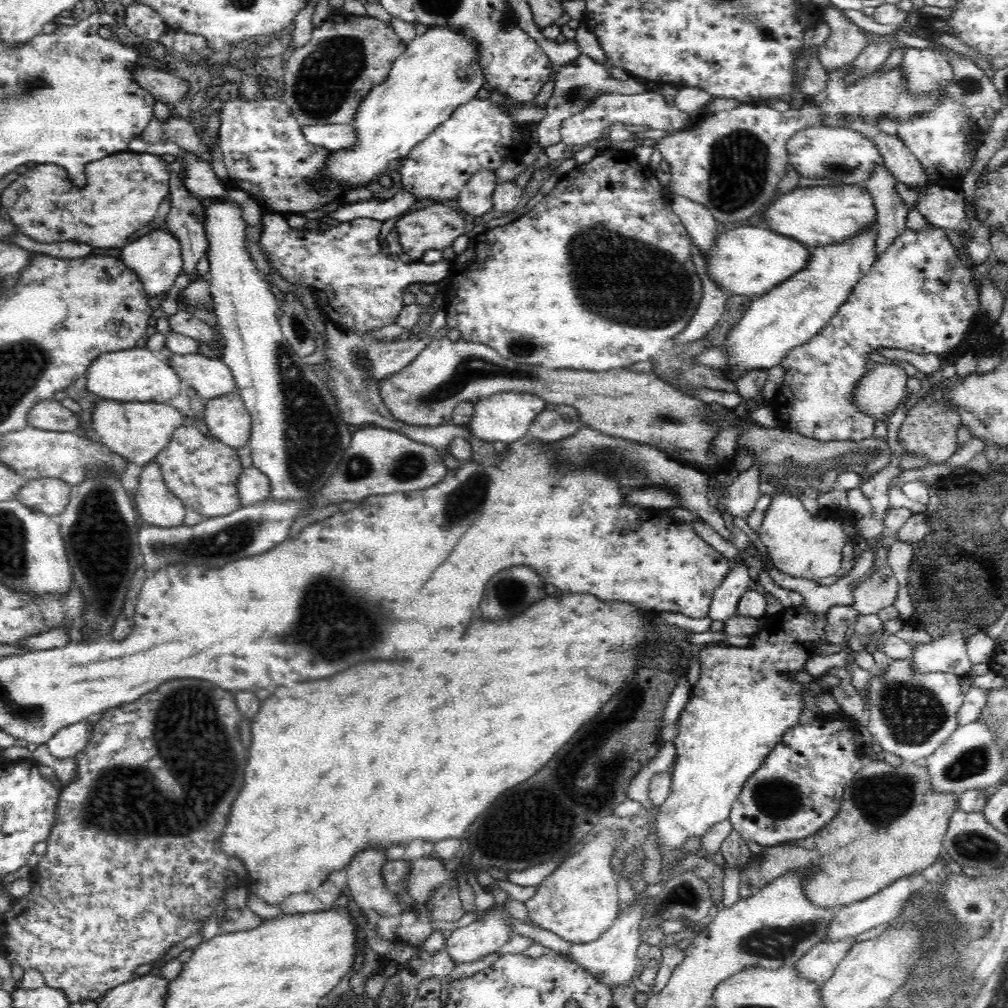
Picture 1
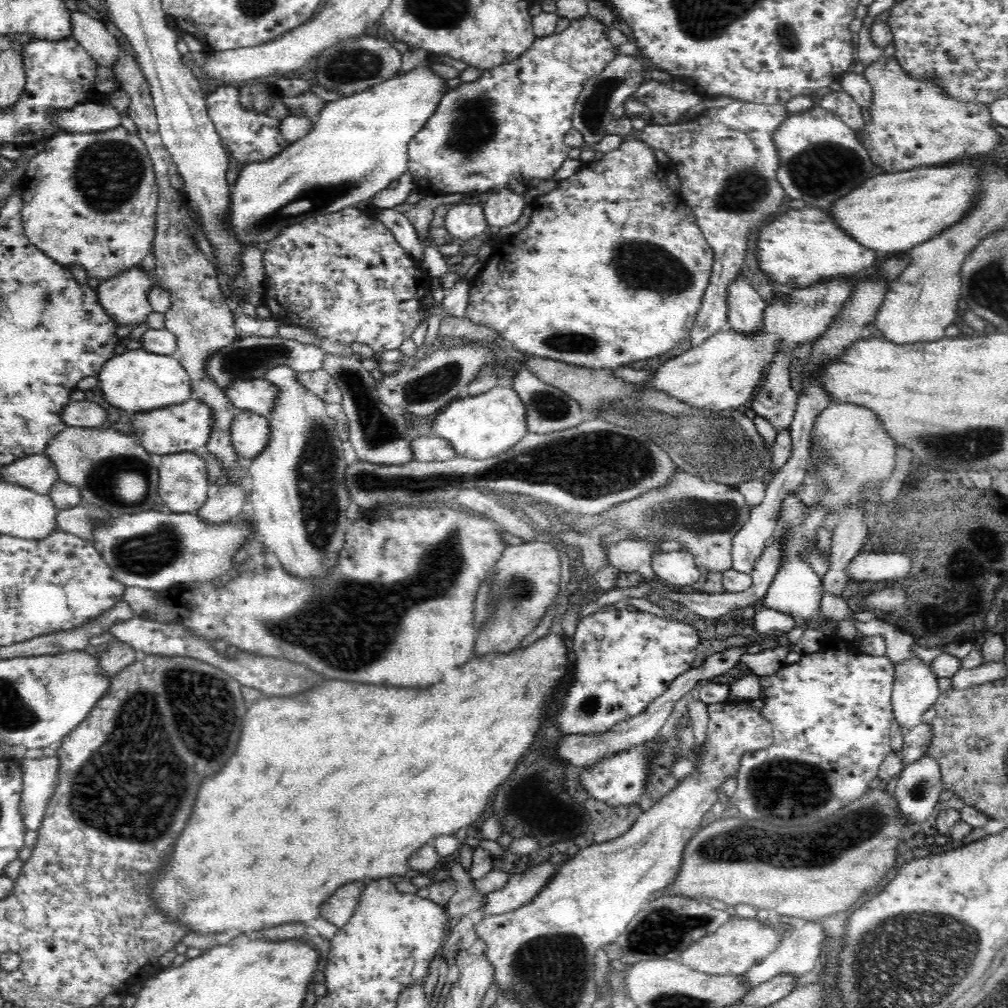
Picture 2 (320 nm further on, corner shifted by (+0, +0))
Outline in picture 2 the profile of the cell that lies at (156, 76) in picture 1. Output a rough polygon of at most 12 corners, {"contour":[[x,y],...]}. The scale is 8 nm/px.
{"contour":[[72,11],[71,36],[111,69],[122,48],[102,19]]}

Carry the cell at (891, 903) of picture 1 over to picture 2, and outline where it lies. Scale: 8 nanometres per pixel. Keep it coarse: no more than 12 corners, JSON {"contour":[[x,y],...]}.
{"contour":[[809,921],[741,978],[753,988],[818,965],[822,925]]}

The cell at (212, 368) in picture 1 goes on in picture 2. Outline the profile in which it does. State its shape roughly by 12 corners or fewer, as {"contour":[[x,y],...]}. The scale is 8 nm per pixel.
{"contour":[[266,379],[232,382],[230,403],[270,419],[280,394]]}

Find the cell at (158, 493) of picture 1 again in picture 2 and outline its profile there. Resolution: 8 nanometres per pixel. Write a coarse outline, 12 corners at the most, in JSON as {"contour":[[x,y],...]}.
{"contour":[[200,451],[162,455],[158,498],[196,512],[213,491]]}

